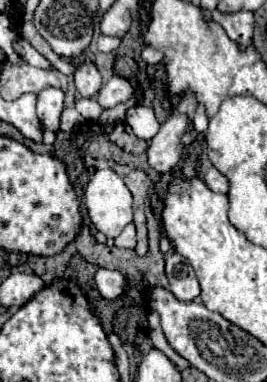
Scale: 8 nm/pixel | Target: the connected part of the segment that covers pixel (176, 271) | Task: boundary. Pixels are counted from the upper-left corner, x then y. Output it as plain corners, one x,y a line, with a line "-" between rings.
170,254
166,258
166,276
168,276
168,290
184,302
194,300
200,296
200,284
196,280
196,274
186,258
180,254

